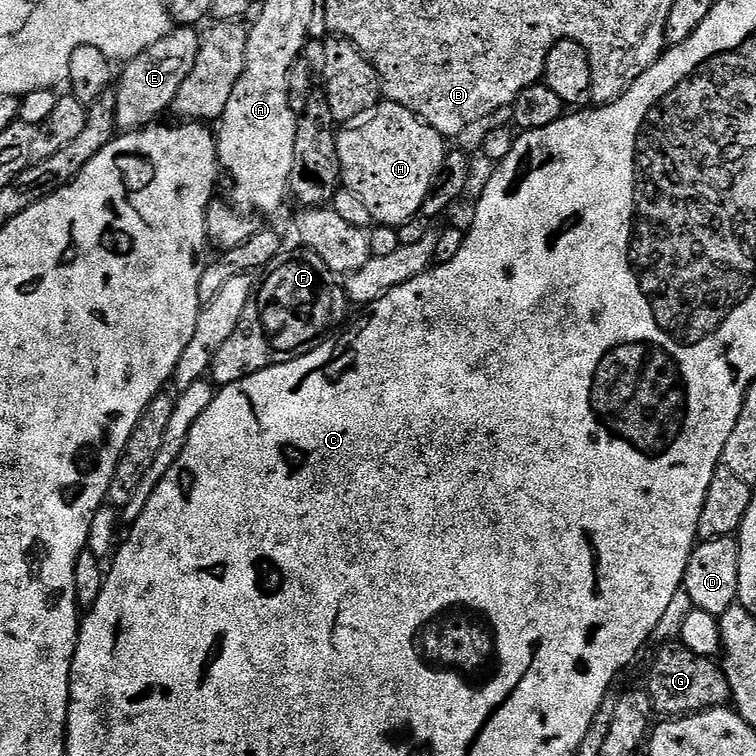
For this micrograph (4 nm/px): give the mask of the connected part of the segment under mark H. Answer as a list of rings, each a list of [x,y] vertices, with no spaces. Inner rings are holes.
[[[384,100],[372,109],[367,119],[355,126],[345,127],[336,137],[343,187],[354,190],[354,194],[362,198],[362,203],[369,208],[377,225],[398,229],[401,224],[420,215],[420,208],[431,195],[437,176],[443,170],[446,155],[444,144],[446,144],[445,137],[425,120],[406,110],[406,106]]]

